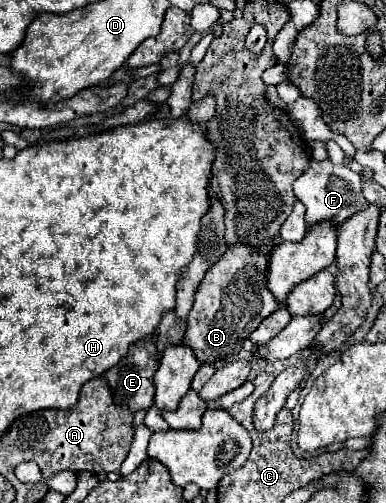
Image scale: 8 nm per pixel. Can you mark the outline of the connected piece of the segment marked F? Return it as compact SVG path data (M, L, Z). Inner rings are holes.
M311 161L309 169L293 183L295 197L307 207L305 221L307 227L329 221L333 225L345 223L351 215L367 207L367 199L361 193L361 177L345 165L333 165L331 161Z

